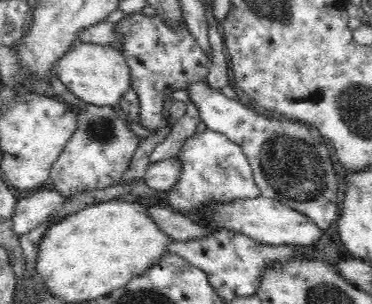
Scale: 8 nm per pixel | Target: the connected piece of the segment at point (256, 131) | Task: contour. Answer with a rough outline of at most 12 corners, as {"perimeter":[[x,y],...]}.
{"perimeter":[[205,80],[186,90],[240,146],[260,196],[324,232],[338,220],[331,146]]}

